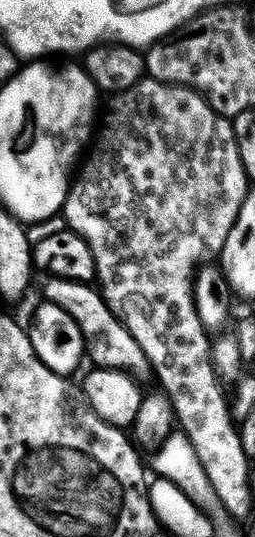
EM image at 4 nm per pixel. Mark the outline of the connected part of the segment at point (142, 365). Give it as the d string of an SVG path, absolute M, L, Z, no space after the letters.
M52 278L47 283L46 300L50 304L62 306L79 323L81 333L85 336L86 354L96 368L127 372L141 383L152 380L152 365L143 354L143 349L139 347L139 343L135 342L125 325L109 309L109 305L94 286L57 278Z

